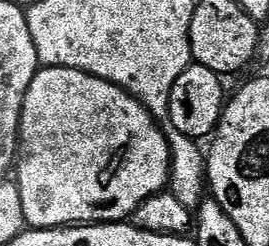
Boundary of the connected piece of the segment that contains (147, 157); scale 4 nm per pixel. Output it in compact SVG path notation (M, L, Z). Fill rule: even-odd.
M43 67L25 95L19 120L17 184L27 225L57 229L84 223L126 222L145 199L164 192L171 179L171 142L159 130L160 122L121 87L85 71Z

